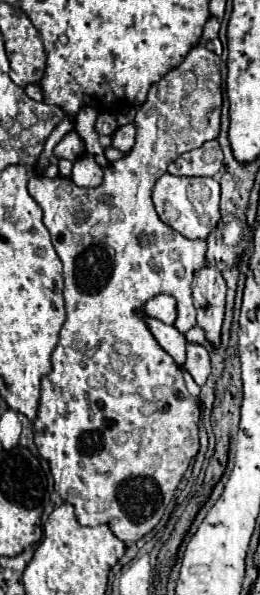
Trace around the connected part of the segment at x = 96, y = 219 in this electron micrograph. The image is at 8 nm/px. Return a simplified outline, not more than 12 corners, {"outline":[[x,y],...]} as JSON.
{"outline":[[205,46],[103,184],[33,176],[67,320],[33,424],[55,492],[125,544],[199,450],[145,324],[205,240],[151,188],[221,130]]}

